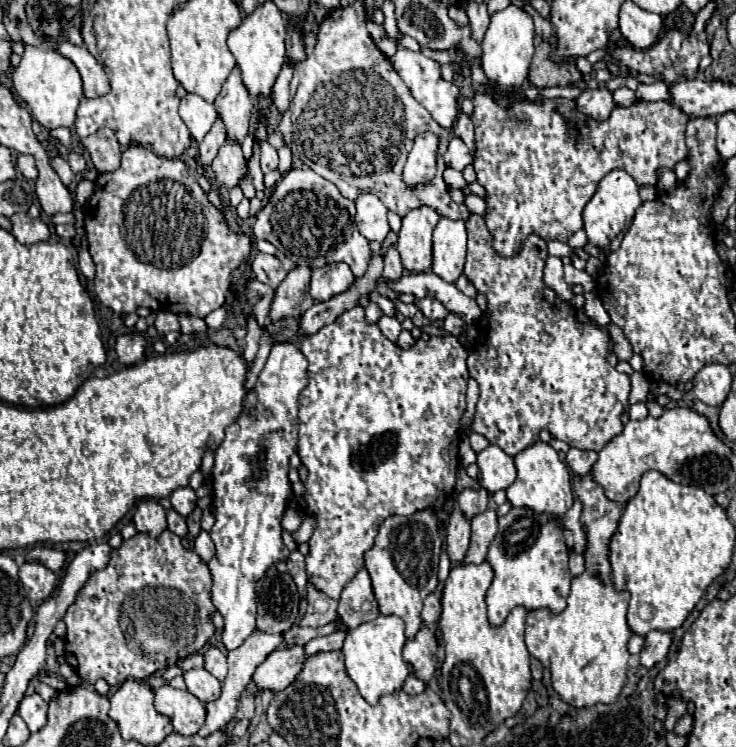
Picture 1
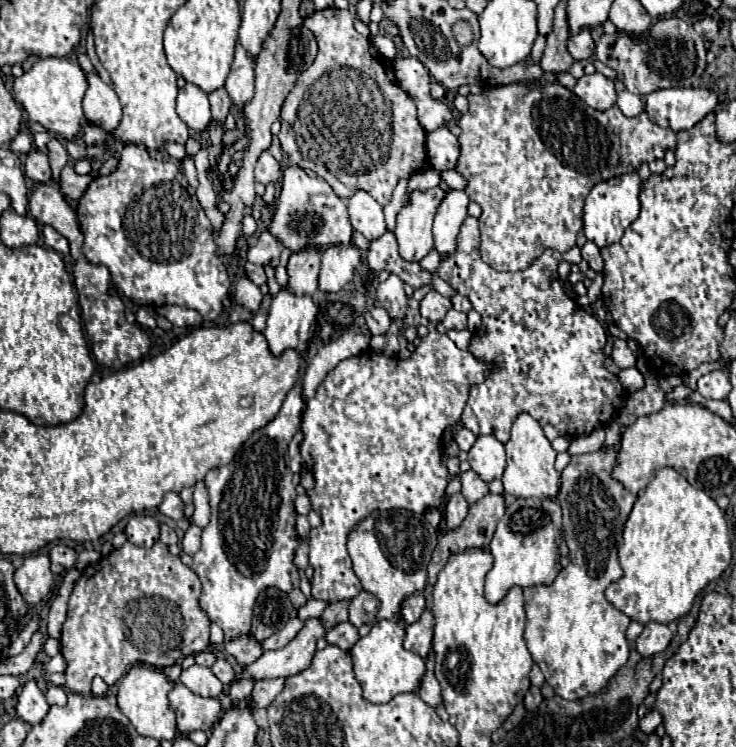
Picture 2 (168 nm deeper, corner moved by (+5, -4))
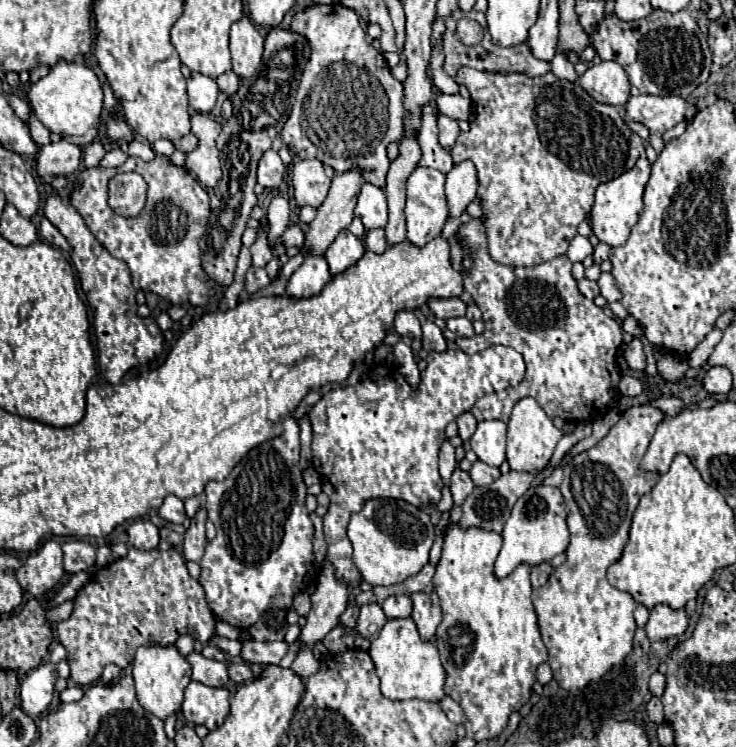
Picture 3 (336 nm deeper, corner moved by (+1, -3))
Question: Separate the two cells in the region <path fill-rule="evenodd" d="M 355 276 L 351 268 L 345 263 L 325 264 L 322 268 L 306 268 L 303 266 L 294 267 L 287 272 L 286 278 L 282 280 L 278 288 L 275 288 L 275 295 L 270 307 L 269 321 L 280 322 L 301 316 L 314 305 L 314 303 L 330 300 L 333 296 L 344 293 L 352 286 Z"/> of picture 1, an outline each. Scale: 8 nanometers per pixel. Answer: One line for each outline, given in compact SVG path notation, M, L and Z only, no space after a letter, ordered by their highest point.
M325 264L322 268L311 269L309 294L315 303L324 302L346 292L353 281L355 276L348 264Z
M298 266L287 272L286 278L275 288L269 321L280 322L307 312L315 303L309 294L310 280L311 268Z

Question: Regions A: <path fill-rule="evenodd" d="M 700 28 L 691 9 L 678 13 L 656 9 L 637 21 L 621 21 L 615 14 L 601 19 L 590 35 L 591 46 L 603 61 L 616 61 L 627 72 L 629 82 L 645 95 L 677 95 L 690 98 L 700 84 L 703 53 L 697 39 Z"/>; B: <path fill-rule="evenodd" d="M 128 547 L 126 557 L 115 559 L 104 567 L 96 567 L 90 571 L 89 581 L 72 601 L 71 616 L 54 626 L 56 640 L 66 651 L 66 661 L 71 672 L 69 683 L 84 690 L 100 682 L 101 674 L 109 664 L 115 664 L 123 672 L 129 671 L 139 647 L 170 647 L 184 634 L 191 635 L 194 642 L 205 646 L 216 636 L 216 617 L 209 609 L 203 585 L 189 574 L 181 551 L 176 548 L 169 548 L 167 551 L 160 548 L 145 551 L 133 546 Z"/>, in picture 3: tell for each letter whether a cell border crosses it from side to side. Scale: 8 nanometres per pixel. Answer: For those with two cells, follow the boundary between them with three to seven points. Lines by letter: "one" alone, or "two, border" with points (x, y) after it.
A: one
B: one

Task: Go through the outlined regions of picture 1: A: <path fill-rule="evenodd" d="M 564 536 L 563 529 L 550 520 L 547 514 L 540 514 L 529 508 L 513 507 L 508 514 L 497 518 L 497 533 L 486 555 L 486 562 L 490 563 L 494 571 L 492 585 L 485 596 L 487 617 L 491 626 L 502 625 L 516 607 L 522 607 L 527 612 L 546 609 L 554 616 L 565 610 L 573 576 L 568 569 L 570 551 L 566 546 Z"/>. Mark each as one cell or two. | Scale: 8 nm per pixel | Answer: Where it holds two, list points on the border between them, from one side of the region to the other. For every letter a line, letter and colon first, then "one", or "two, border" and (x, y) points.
A: one

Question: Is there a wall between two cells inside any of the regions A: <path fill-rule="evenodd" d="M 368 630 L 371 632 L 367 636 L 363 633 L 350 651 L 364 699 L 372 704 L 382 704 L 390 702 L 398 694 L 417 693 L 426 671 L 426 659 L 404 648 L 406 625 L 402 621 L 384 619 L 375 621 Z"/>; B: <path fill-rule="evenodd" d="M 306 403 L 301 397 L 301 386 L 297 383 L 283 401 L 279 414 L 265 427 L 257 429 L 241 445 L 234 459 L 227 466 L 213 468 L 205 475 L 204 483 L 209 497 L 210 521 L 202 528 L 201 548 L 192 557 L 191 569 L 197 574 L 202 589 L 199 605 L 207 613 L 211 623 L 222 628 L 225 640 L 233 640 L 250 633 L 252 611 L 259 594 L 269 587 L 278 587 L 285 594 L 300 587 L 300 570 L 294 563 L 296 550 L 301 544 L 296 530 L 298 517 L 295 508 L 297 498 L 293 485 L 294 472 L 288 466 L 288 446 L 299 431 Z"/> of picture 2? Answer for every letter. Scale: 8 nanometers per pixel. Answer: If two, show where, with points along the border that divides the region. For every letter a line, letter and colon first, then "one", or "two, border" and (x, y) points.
A: one
B: one

